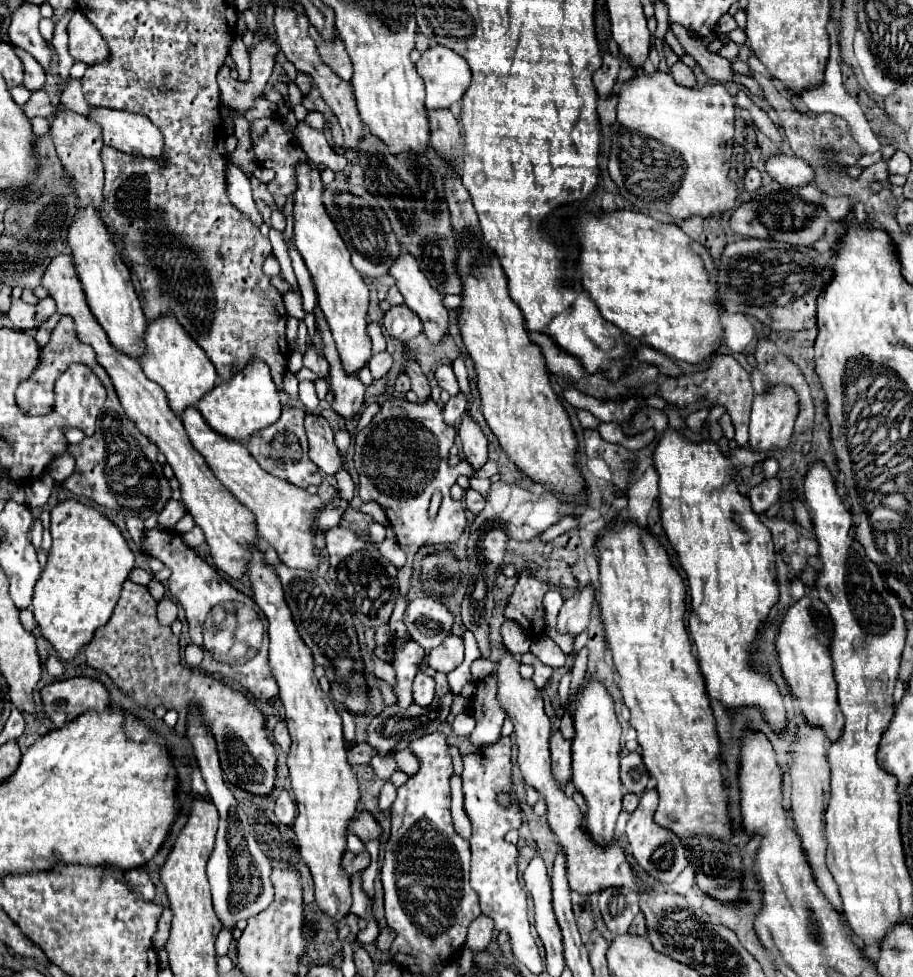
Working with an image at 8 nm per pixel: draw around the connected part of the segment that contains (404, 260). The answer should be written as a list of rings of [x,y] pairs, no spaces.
[[[401,255],[389,271],[395,277],[405,305],[417,313],[423,323],[423,333],[437,345],[449,331],[449,311],[443,305],[443,295],[431,287],[411,255]]]

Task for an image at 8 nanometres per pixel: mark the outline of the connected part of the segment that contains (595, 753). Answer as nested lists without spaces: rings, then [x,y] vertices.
[[[587,679],[585,687],[579,691],[575,699],[573,719],[575,719],[573,785],[587,803],[585,831],[597,845],[607,847],[615,839],[615,821],[617,815],[621,813],[621,799],[623,799],[621,781],[619,781],[621,725],[613,709],[613,699],[601,683]]]

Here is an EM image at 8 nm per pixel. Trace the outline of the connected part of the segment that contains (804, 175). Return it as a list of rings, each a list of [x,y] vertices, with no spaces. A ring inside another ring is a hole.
[[[793,155],[767,159],[767,171],[777,183],[789,185],[789,187],[809,185],[815,177],[815,171],[811,169],[811,165],[807,165],[805,159],[793,157]]]

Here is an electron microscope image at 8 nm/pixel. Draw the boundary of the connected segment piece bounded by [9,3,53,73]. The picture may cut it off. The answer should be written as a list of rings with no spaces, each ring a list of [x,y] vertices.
[[[23,3],[17,13],[11,19],[11,27],[9,27],[9,41],[15,47],[25,49],[27,53],[31,53],[39,65],[43,65],[45,73],[49,73],[51,69],[51,49],[45,43],[45,39],[41,37],[37,25],[39,25],[41,13],[37,5],[29,5]]]

